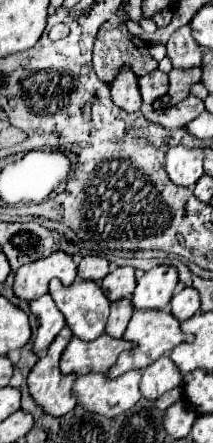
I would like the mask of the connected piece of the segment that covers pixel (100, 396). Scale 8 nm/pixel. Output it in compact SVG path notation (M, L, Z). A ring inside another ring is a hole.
M140 369L126 371L120 377L110 379L106 373L88 373L76 379L74 395L88 411L104 417L116 417L128 411L142 397L140 393Z

